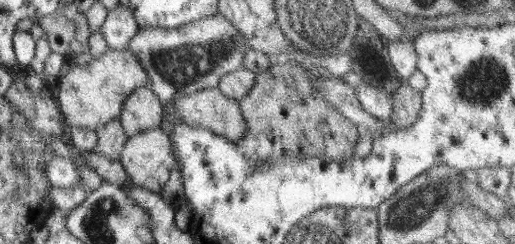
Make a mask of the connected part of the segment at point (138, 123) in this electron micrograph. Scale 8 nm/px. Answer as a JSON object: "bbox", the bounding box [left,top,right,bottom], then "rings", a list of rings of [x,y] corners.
{"bbox":[118,85,162,138],"rings":[[[148,85],[134,90],[126,98],[118,118],[129,138],[140,132],[158,128],[161,124],[162,112],[159,97]]]}

